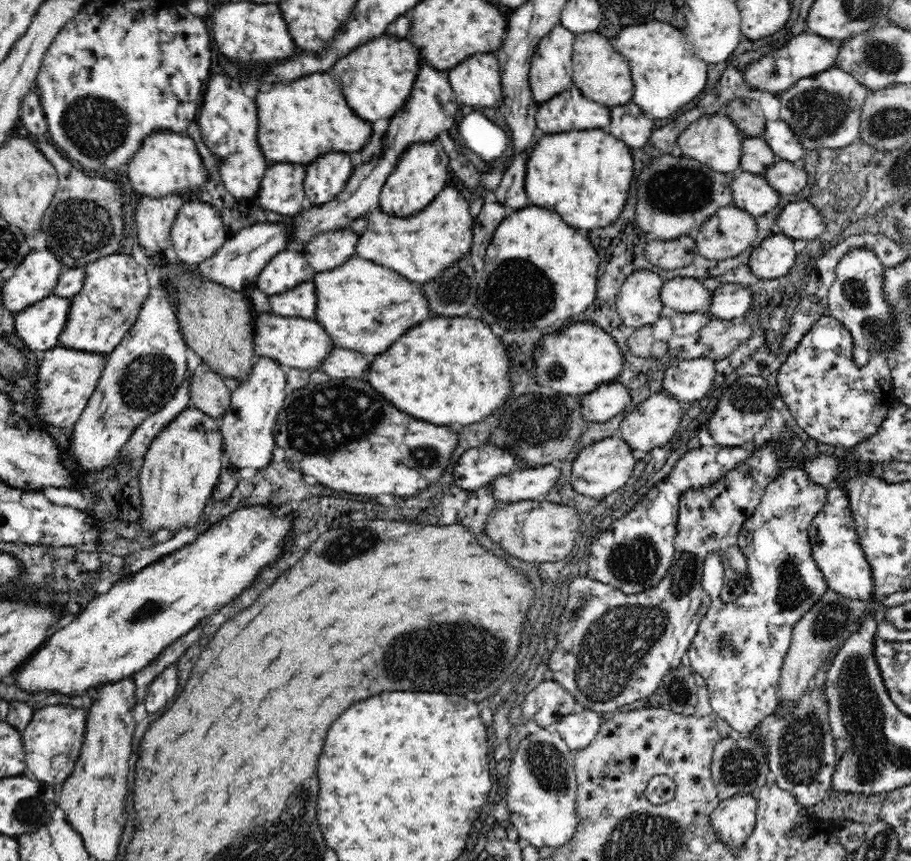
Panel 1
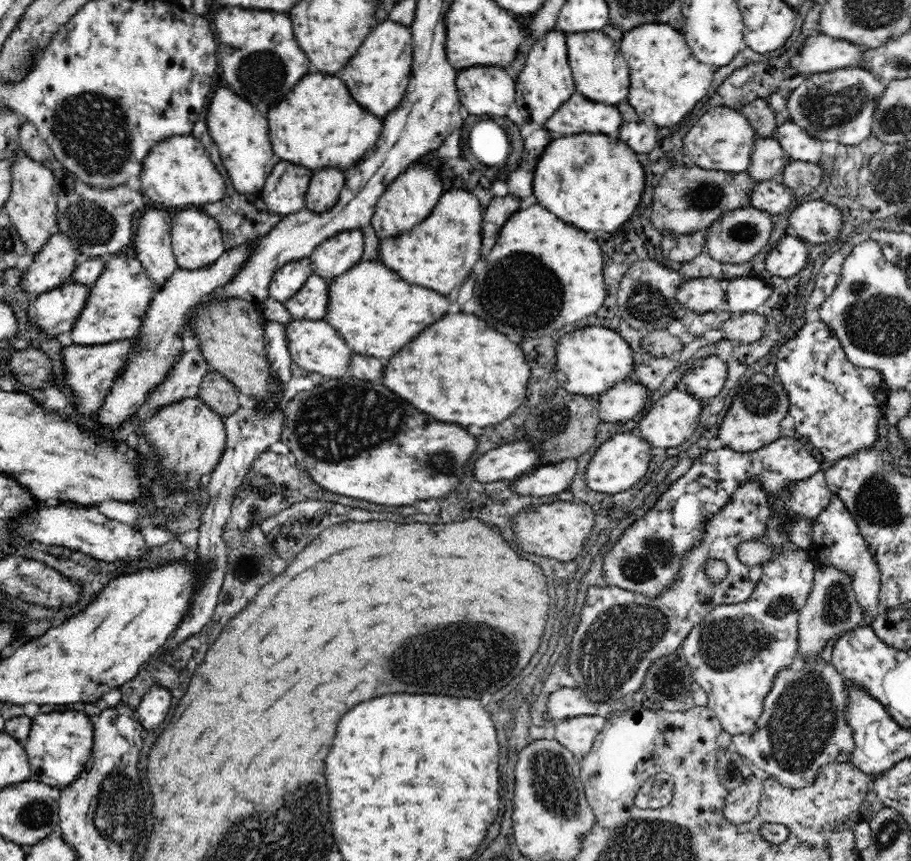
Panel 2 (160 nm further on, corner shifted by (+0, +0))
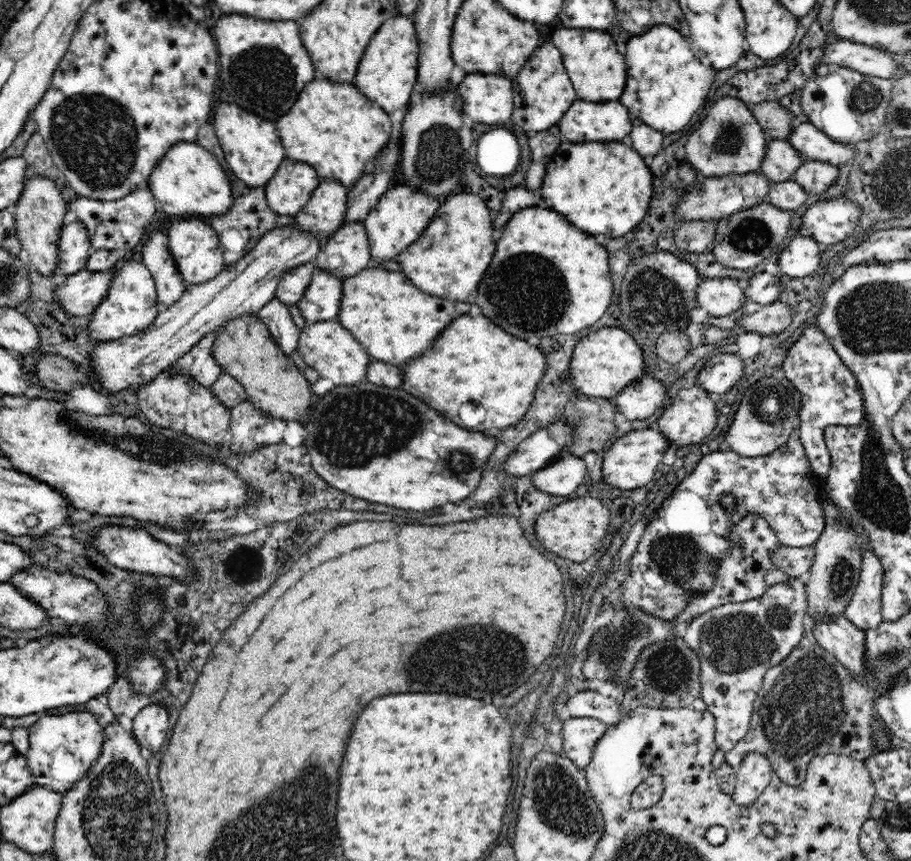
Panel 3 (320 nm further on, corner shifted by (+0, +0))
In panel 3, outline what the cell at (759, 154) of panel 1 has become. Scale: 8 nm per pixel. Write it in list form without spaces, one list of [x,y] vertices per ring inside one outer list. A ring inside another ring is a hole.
[[[769,138],[766,150],[763,151],[762,166],[758,168],[758,172],[772,184],[786,182],[792,180],[798,166],[802,166],[803,162],[799,152],[788,140]]]

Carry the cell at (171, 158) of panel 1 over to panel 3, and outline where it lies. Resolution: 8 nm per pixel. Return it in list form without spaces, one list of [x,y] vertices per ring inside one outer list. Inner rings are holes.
[[[176,142],[159,159],[147,176],[147,188],[158,203],[159,210],[182,218],[202,218],[222,214],[234,202],[230,179],[218,159],[195,142]]]

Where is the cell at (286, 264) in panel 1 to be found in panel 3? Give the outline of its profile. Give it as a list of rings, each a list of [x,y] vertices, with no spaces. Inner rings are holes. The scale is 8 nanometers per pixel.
[[[313,261],[288,270],[277,285],[275,296],[286,306],[298,305],[306,288],[310,285],[316,264]]]

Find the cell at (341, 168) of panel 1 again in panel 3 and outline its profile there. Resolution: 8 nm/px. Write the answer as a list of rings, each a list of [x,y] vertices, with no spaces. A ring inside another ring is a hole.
[[[321,180],[312,192],[306,206],[294,216],[308,233],[316,233],[321,238],[321,248],[342,225],[343,212],[346,210],[347,187],[337,180]]]

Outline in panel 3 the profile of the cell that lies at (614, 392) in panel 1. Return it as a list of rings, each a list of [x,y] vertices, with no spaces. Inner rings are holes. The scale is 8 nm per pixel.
[[[642,377],[629,383],[611,400],[618,407],[619,417],[629,421],[648,419],[657,411],[662,411],[668,388],[657,378]]]

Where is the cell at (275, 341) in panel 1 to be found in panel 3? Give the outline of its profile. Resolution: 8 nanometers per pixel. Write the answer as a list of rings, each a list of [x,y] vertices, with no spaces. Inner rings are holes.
[[[338,320],[307,323],[299,330],[297,350],[303,356],[305,363],[317,370],[321,379],[332,380],[336,387],[351,386],[354,382],[366,382],[366,362],[370,362],[370,356],[362,346],[358,346],[356,337],[344,329]]]

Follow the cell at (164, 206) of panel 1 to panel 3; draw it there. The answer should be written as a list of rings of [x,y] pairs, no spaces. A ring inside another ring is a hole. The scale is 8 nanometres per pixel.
[[[162,231],[151,233],[150,239],[142,250],[142,263],[154,278],[157,301],[167,307],[178,302],[187,284],[175,266],[170,253],[168,235]]]

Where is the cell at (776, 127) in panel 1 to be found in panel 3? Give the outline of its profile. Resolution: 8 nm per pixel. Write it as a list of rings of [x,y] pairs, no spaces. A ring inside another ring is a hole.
[[[810,122],[792,128],[786,140],[804,161],[827,162],[844,168],[840,164],[846,164],[850,160],[849,145],[832,140]]]

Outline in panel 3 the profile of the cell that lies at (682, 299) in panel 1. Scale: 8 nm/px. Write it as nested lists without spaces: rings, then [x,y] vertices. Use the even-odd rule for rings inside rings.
[[[703,278],[696,288],[694,300],[711,316],[731,316],[745,303],[743,282],[734,278]]]

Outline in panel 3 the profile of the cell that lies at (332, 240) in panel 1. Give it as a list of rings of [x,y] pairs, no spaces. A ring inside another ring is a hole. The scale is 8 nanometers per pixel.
[[[364,222],[342,224],[320,248],[314,263],[344,280],[369,267],[370,242]]]

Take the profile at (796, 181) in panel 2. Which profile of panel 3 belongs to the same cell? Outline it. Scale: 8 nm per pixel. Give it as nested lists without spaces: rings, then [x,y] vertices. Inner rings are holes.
[[[804,161],[802,166],[798,166],[792,180],[804,187],[807,193],[820,194],[836,182],[836,178],[840,174],[838,168],[841,167],[827,162]]]

